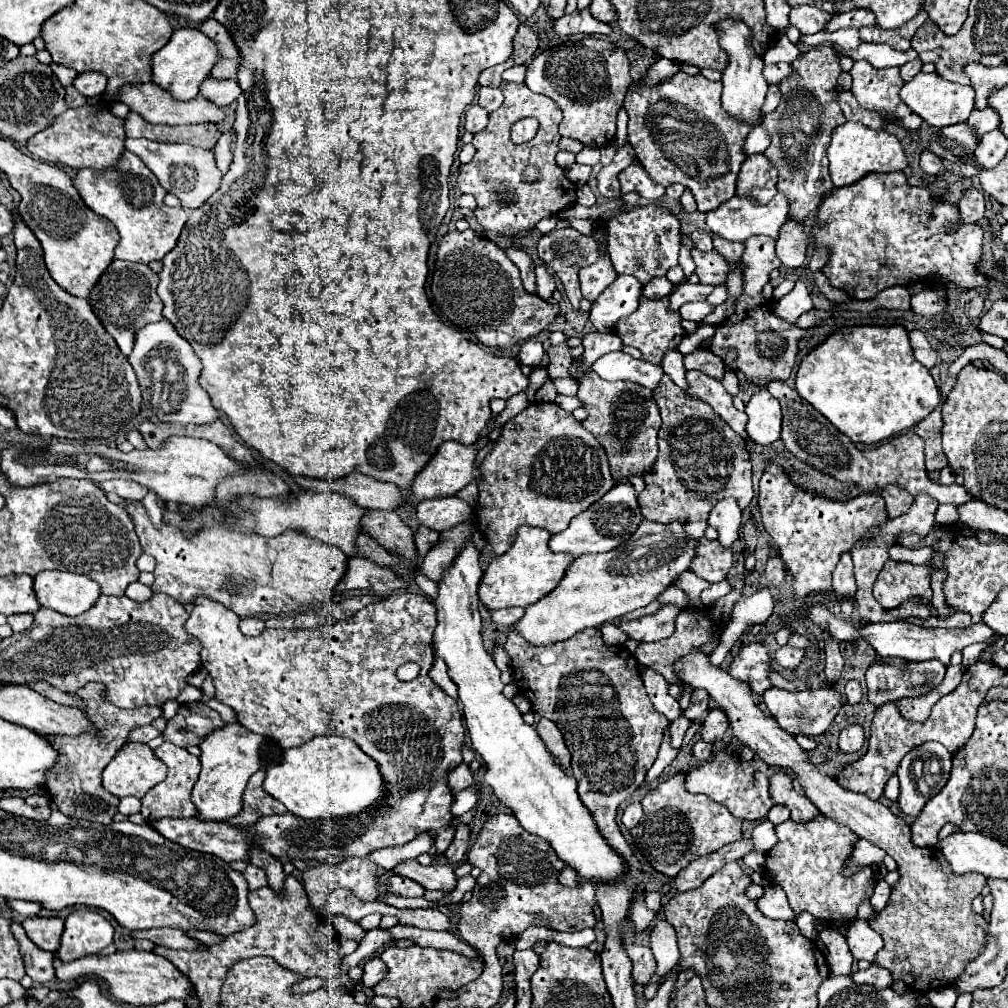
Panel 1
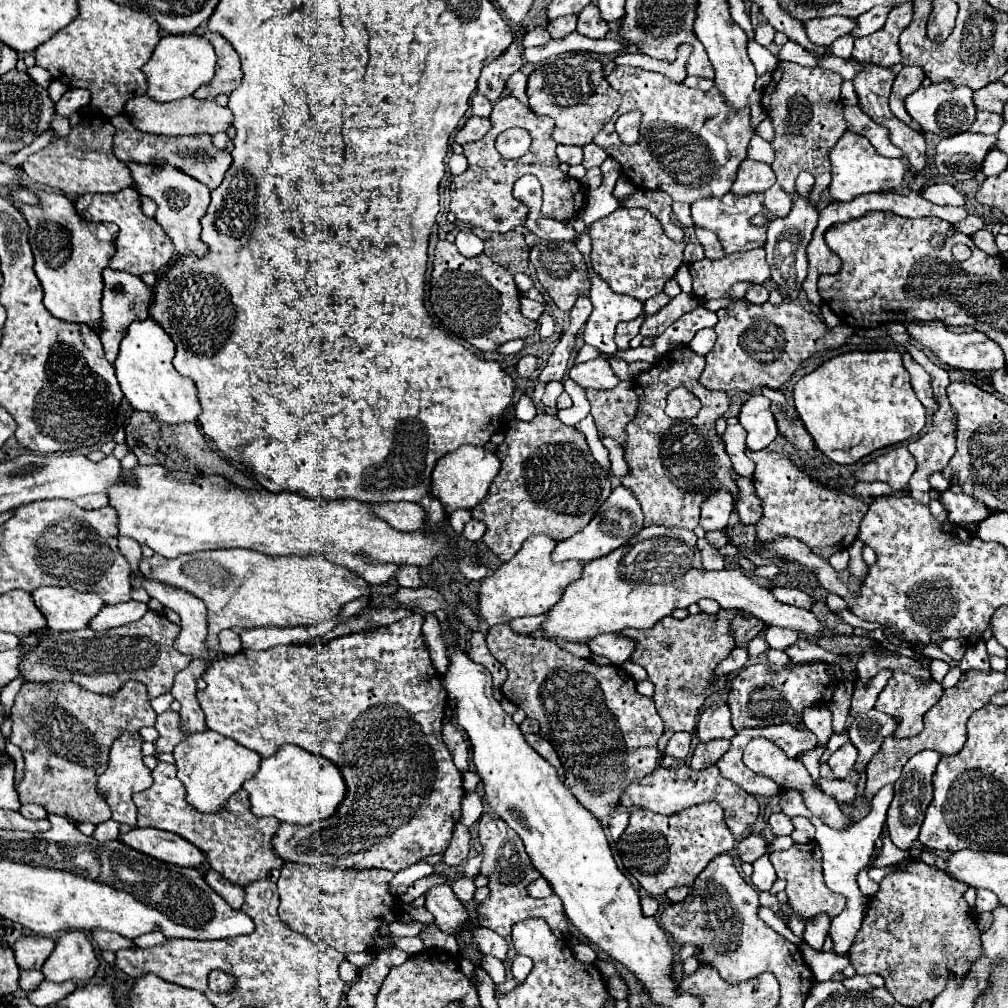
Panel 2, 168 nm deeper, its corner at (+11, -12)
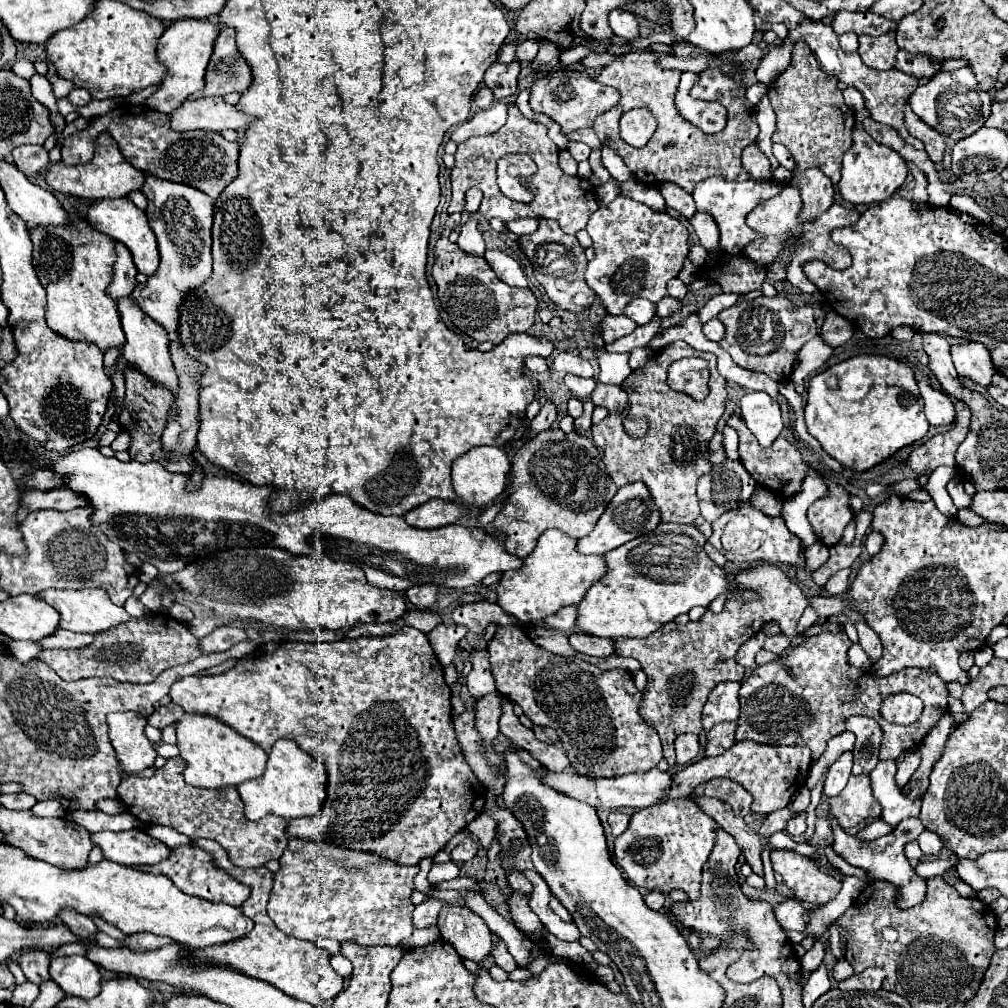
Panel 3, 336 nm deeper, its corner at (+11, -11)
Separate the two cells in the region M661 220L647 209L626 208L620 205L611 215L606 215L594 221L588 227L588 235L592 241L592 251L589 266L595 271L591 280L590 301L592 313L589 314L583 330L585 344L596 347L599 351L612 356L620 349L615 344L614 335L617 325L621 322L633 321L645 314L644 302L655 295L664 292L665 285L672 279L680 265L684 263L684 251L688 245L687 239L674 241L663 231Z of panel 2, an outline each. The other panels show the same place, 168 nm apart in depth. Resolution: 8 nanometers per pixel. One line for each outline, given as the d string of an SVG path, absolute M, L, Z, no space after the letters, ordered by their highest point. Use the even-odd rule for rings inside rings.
M620 205L611 215L597 219L588 227L592 241L589 266L614 293L646 302L664 292L667 281L684 263L687 239L674 241L663 230L661 220L649 210Z
M596 274L591 280L590 301L592 313L585 322L582 338L585 344L612 356L620 350L614 340L617 325L645 314L644 302L614 293Z

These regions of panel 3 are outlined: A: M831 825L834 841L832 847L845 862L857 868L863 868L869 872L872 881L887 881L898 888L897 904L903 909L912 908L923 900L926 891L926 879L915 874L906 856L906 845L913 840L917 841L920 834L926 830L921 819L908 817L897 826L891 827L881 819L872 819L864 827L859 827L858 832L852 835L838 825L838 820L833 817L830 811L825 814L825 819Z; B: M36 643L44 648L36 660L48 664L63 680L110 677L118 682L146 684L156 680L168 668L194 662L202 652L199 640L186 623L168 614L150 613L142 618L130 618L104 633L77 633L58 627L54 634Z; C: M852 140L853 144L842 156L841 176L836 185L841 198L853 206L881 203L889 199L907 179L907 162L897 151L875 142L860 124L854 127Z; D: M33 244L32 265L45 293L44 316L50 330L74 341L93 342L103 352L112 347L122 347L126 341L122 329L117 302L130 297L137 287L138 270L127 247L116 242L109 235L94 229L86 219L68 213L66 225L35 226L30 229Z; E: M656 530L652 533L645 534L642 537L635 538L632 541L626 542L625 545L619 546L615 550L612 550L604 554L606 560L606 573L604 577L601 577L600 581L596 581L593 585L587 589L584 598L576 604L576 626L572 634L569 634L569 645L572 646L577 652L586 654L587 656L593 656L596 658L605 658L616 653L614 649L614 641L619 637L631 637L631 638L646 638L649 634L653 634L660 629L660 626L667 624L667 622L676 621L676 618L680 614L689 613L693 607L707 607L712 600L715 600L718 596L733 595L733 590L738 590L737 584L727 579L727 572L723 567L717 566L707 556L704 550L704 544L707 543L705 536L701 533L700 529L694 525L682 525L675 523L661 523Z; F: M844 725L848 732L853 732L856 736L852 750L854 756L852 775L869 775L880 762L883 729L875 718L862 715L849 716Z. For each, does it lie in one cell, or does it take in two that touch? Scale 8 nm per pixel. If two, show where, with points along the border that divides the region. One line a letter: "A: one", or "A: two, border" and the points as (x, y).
A: two, border (894, 827), (889, 833), (883, 834), (870, 842), (861, 842), (853, 835)
B: two, border (95, 635), (92, 641), (84, 646), (44, 649)
C: one
D: two, border (117, 242), (110, 282), (105, 289), (116, 303)
E: two, border (574, 631), (578, 630), (599, 637), (609, 637), (613, 641)
F: one

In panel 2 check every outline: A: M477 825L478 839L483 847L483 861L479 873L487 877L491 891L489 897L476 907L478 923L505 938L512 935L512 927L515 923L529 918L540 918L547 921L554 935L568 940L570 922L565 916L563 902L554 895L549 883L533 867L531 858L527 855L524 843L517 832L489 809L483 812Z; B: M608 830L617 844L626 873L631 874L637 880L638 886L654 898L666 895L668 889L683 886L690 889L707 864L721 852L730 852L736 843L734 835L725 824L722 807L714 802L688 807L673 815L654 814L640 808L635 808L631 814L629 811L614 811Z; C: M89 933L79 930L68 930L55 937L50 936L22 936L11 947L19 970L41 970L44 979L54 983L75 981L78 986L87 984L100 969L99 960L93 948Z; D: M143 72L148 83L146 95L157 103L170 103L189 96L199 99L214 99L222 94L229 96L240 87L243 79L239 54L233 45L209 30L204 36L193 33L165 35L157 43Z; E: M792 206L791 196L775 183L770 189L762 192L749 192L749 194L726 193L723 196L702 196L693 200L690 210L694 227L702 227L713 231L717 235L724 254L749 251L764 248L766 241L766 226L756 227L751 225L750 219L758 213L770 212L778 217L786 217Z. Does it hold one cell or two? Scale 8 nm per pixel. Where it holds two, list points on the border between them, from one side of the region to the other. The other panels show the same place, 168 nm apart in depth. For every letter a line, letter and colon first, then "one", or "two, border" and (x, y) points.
A: two, border (541, 876), (535, 878), (526, 887), (526, 892), (535, 898), (545, 898), (553, 894)
B: two, border (630, 814), (628, 824), (621, 836), (615, 841)
C: two, border (56, 939), (52, 951), (44, 961), (41, 969)
D: two, border (203, 36), (212, 46), (217, 58), (212, 78), (193, 95)
E: one

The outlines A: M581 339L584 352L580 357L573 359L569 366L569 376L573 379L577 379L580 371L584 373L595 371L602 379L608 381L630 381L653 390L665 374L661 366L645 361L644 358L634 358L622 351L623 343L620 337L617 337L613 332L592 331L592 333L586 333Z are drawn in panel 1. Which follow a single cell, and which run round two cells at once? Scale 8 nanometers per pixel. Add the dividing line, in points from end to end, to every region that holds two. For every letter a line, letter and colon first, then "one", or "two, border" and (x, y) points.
A: two, border (621, 350), (605, 352), (591, 365), (591, 370)

